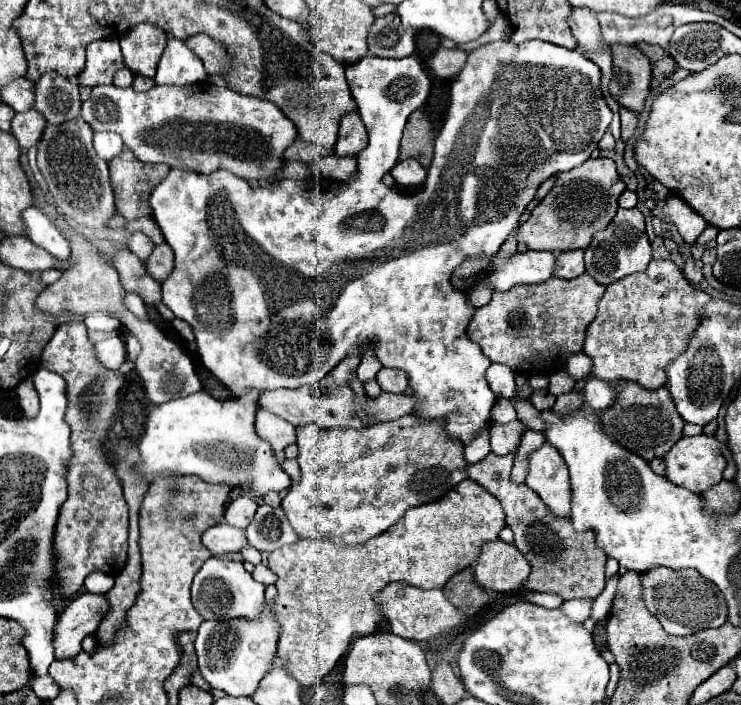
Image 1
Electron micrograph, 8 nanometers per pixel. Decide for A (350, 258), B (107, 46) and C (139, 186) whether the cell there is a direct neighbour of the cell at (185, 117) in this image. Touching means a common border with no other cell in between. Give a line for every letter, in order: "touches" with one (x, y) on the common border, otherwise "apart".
A: touches (210, 172)
B: touches (102, 84)
C: touches (146, 162)

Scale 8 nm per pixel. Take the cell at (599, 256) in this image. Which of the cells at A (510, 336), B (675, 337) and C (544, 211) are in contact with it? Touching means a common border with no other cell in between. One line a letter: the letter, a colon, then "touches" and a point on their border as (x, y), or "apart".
A: touches (594, 278)
B: touches (629, 275)
C: touches (602, 228)

